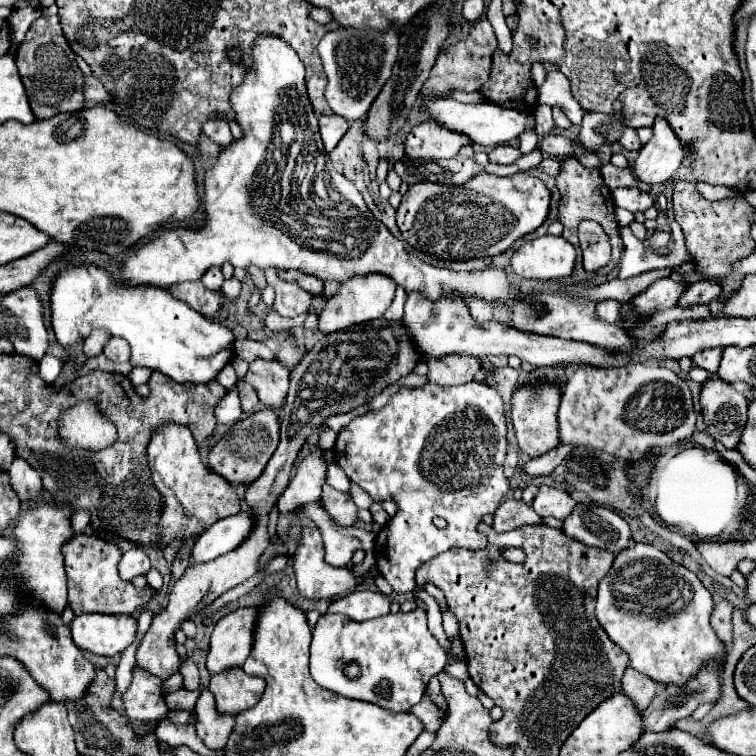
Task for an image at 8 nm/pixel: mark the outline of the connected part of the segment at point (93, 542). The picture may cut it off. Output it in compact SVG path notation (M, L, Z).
M77 534L71 542L63 546L63 556L65 556L65 572L69 580L69 608L79 616L85 612L101 612L101 614L131 614L143 606L149 604L153 598L153 588L135 588L131 582L123 582L119 576L119 560L121 560L121 548L113 540L105 540L93 534Z

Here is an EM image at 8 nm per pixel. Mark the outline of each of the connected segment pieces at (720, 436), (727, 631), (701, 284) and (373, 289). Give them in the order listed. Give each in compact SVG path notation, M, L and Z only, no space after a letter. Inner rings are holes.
M709 378L701 390L707 432L725 448L735 448L747 422L747 398L721 378Z
M727 600L717 602L711 612L711 626L717 632L717 636L725 642L725 646L731 644L731 612L733 604Z
M697 280L689 286L689 290L683 294L679 306L689 306L689 304L697 304L697 302L713 302L721 296L721 282L719 280Z
M365 274L365 276L349 278L347 282L341 284L339 292L333 298L329 298L323 310L319 312L319 330L325 334L331 334L331 332L345 330L361 322L381 318L395 298L395 288L397 284L385 274Z

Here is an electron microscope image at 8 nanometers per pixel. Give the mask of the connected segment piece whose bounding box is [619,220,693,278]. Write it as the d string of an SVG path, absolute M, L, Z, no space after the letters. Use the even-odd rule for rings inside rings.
M675 220L669 221L669 224L672 238L675 241L674 250L669 254L647 252L643 242L639 242L629 228L621 228L621 238L625 244L625 250L623 250L623 258L621 258L619 278L631 278L631 276L637 276L641 272L655 269L674 269L683 262L693 262L693 257L685 246L681 227Z

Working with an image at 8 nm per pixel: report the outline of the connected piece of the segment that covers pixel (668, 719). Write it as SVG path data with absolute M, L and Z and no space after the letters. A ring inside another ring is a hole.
M709 664L707 670L701 670L701 674L697 674L697 678L693 678L693 682L681 690L677 690L677 686L661 686L645 710L645 730L669 730L677 720L691 716L699 704L717 702L719 678L721 670Z

